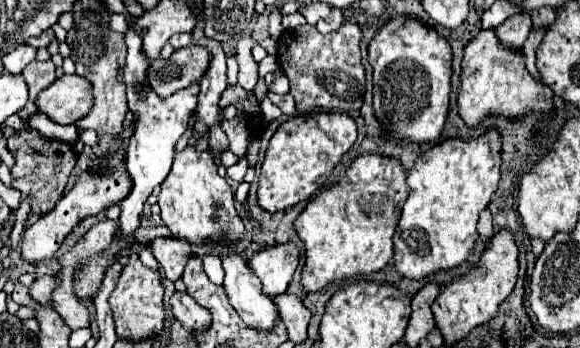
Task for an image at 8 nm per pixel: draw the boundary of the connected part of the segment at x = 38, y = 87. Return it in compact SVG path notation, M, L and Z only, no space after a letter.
M33 61L33 63L29 63L29 67L25 67L23 77L29 85L29 103L25 109L19 111L19 117L27 119L29 115L37 113L35 99L37 99L39 91L43 91L45 87L49 87L55 81L55 65L53 65L53 61L45 61L45 63Z

